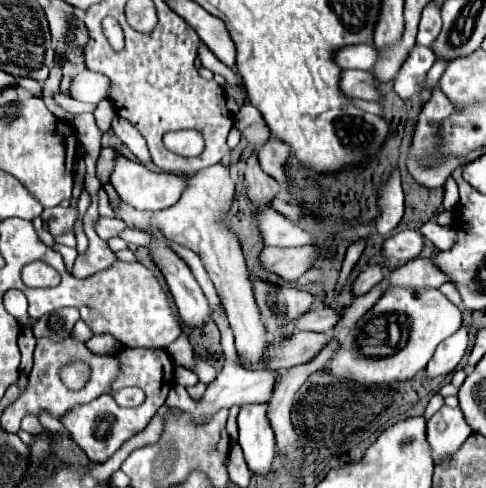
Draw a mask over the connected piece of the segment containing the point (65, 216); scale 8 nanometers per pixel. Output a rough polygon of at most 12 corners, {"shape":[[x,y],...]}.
{"shape":[[77,207],[43,209],[41,219],[49,233],[73,233]]}

